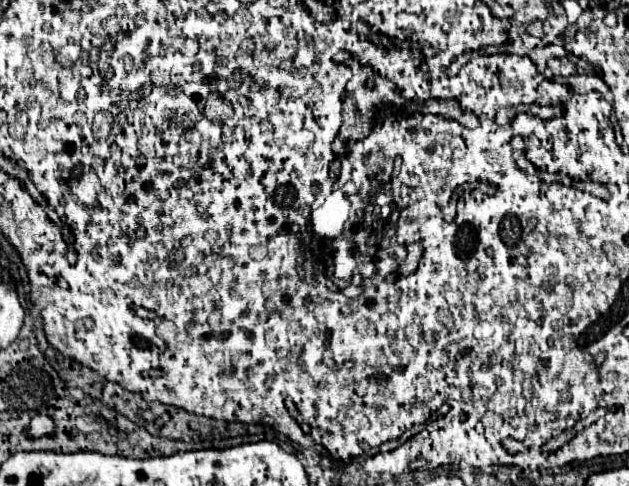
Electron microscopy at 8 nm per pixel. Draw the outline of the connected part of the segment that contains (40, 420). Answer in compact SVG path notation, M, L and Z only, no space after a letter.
M36 413L29 424L28 433L33 437L41 437L54 431L55 424L51 417Z

